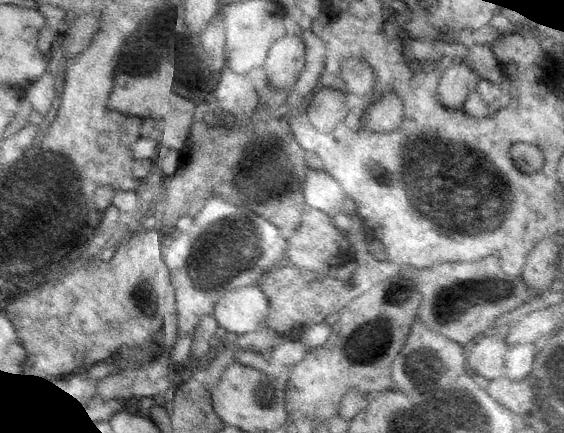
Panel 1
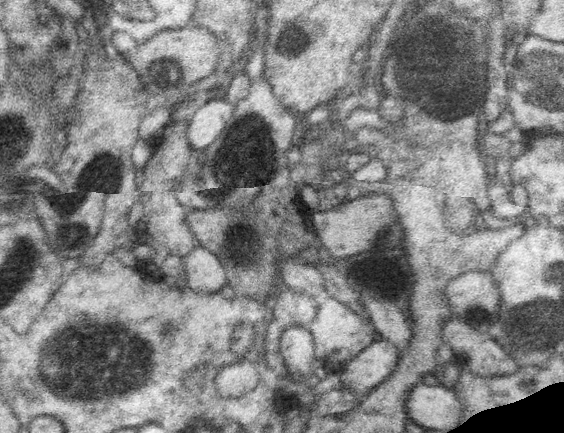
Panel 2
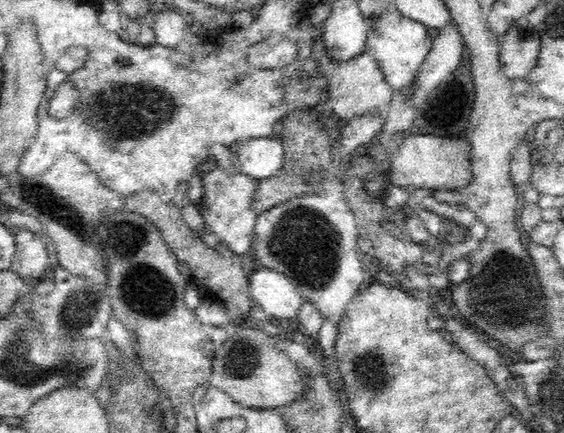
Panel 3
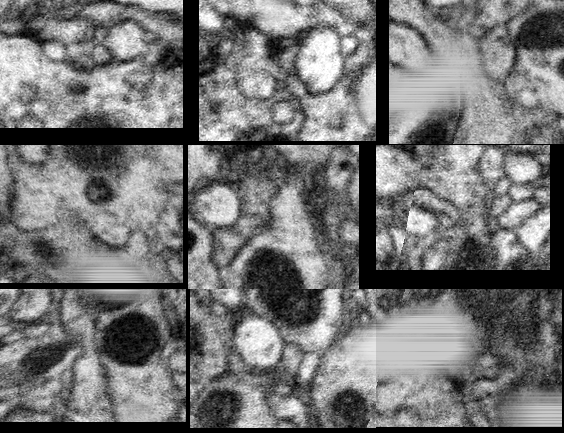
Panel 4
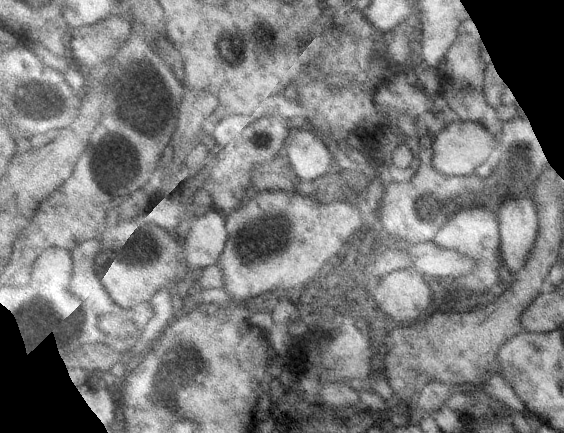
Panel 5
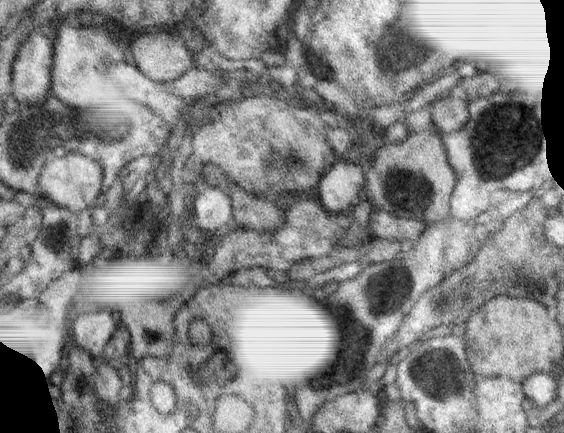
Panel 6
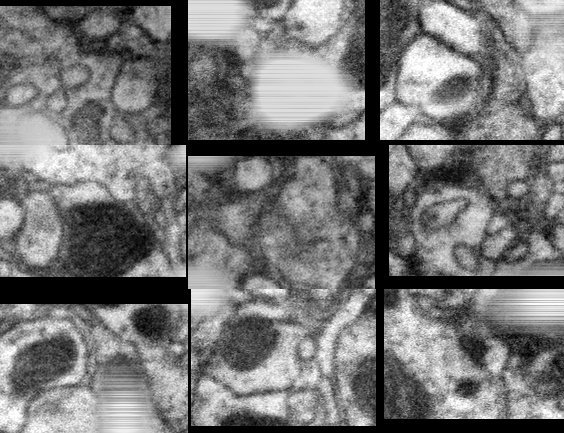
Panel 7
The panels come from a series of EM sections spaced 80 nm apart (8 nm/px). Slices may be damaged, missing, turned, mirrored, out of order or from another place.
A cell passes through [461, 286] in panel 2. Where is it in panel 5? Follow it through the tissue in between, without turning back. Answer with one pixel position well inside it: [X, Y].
[547, 312]

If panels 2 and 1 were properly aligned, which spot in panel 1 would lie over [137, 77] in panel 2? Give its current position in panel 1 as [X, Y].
[288, 402]

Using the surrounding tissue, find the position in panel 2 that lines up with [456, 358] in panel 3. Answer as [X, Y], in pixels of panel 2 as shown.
[375, 12]

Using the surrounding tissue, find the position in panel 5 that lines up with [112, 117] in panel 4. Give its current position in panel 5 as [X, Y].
[295, 49]

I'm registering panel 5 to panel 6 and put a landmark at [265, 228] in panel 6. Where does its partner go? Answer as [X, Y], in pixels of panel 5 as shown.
[253, 159]

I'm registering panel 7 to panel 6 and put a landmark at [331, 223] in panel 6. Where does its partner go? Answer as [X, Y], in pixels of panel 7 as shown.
[234, 281]

